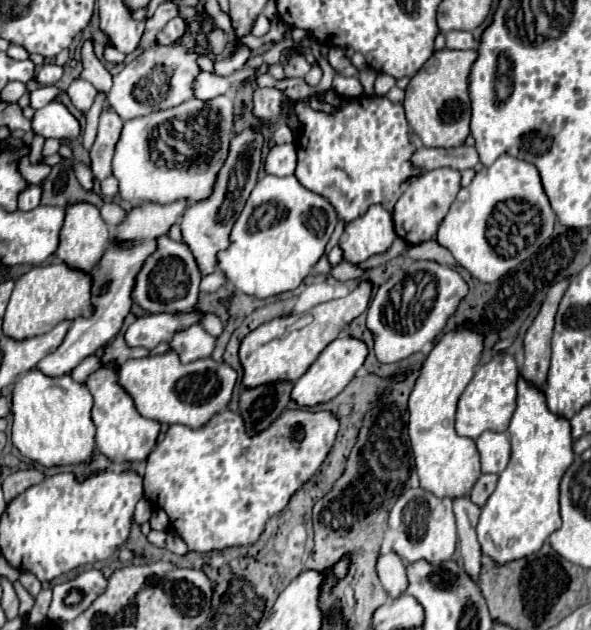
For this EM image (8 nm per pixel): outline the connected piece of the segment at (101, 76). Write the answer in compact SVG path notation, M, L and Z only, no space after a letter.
M86 41L82 47L82 73L78 75L78 79L90 81L104 95L108 95L112 89L112 75L110 75L110 71L106 71L106 67L94 55L90 41Z

